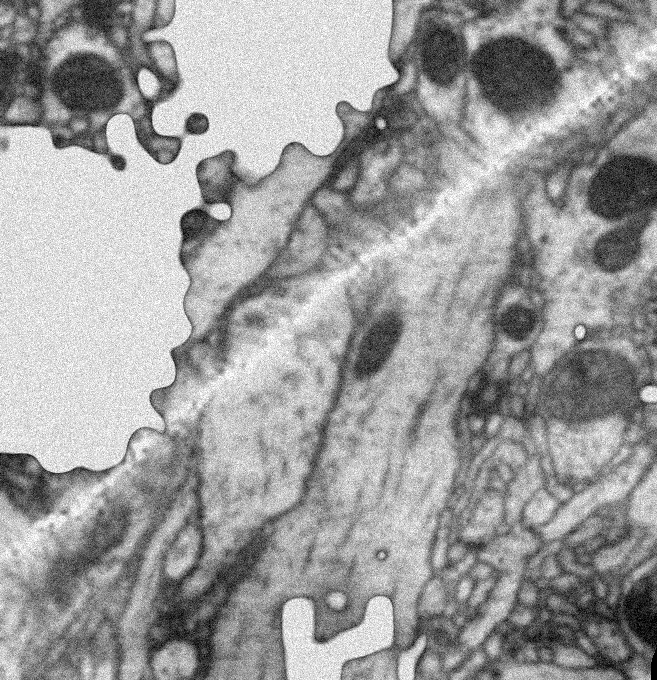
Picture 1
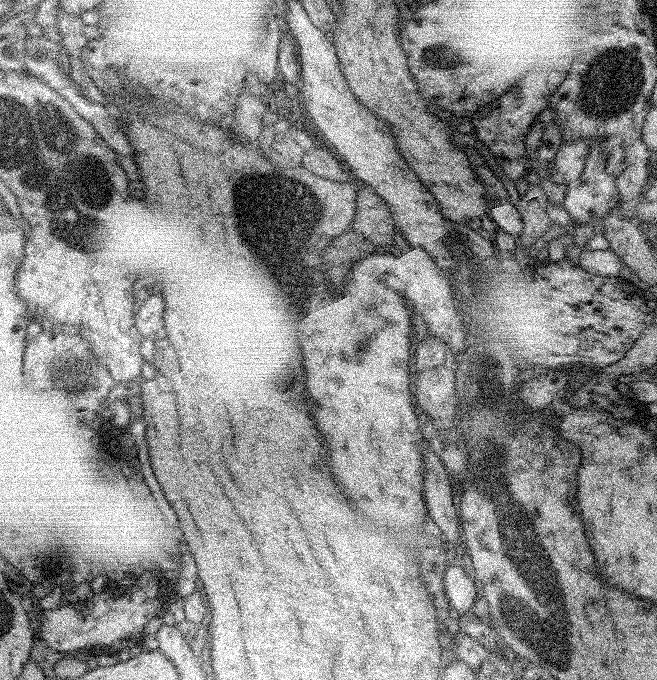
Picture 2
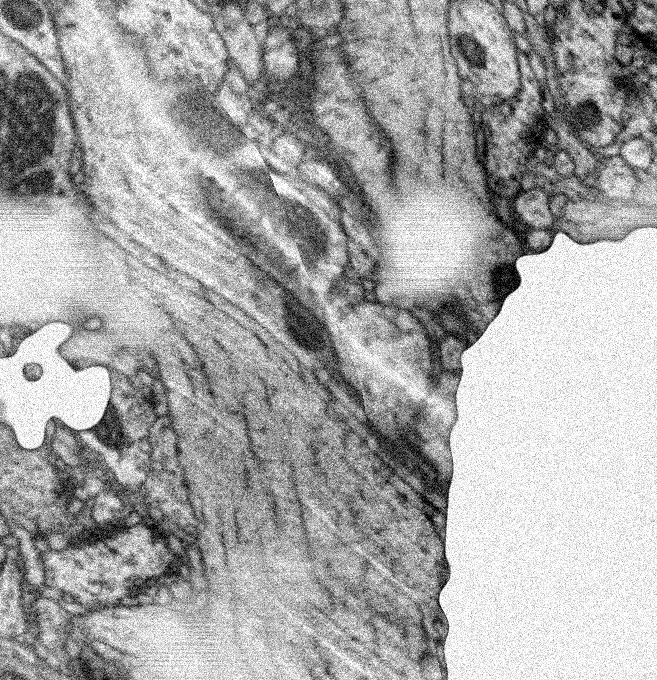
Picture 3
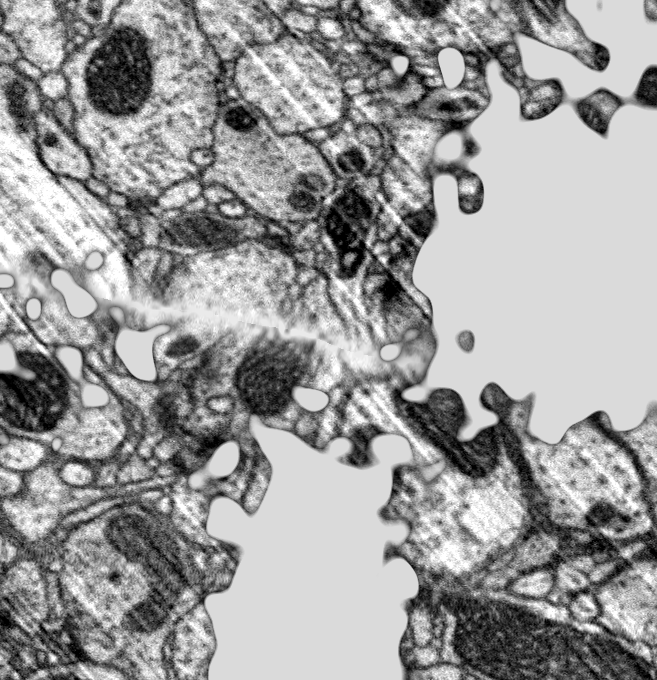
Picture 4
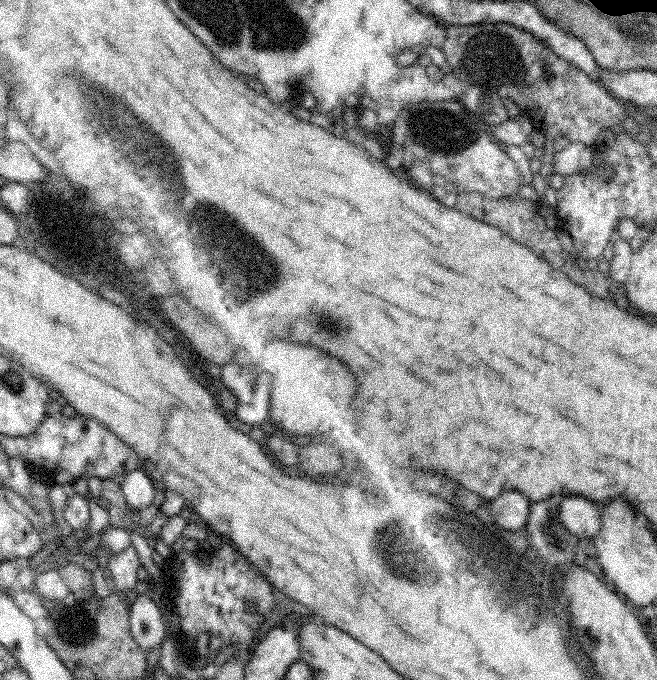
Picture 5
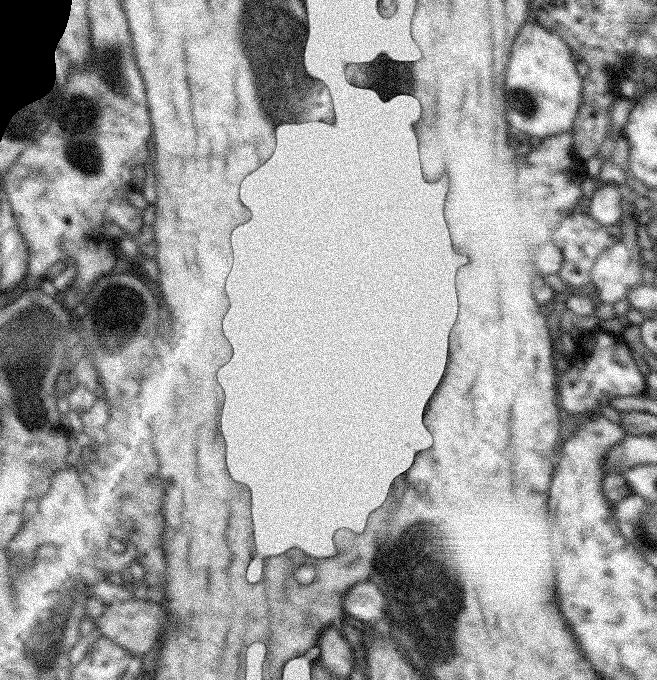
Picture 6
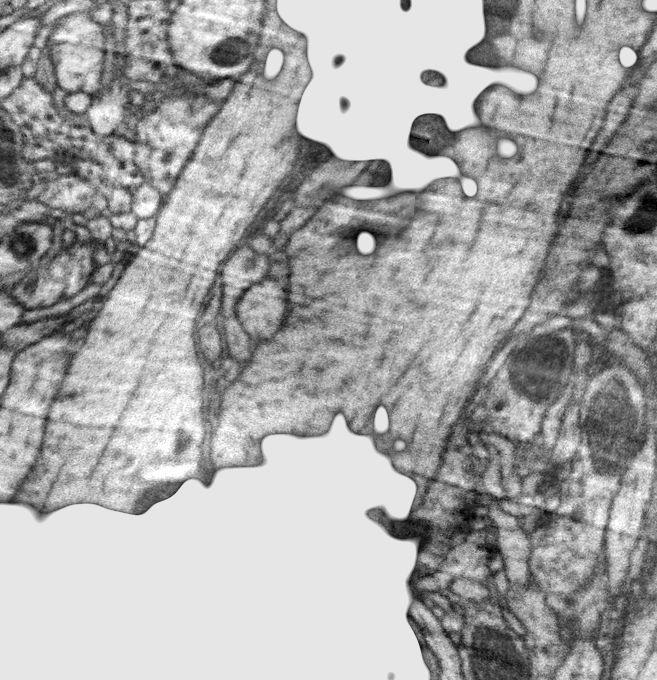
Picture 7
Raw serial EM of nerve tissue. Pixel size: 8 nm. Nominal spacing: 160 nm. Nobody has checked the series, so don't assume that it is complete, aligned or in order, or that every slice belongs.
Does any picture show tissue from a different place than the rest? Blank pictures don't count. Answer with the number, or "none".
4

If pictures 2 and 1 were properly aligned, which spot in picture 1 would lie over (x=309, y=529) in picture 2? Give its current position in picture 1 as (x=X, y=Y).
(x=321, y=521)

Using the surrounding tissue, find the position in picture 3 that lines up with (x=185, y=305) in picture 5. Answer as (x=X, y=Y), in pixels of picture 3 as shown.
(x=331, y=195)

